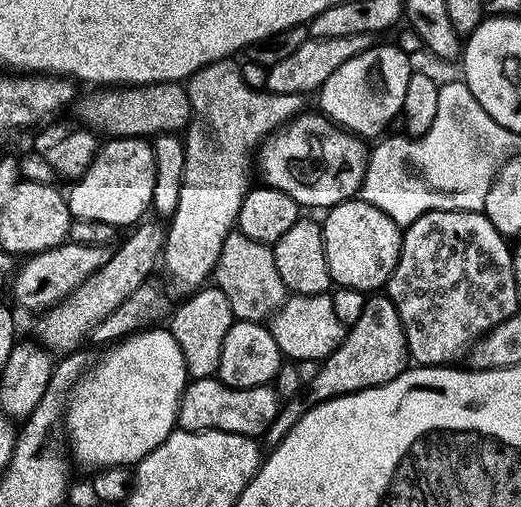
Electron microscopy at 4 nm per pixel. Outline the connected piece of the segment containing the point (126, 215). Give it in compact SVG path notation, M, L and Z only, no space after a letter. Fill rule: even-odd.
M132 136L107 139L86 173L69 188L70 215L75 221L106 222L119 230L125 229L125 224L137 225L151 211L154 202L153 147L145 139Z

